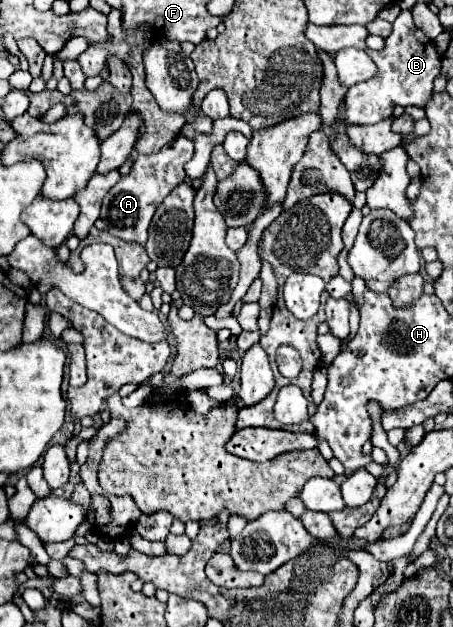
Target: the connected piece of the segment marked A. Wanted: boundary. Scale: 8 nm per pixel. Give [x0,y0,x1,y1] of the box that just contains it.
[95,137,193,241]

